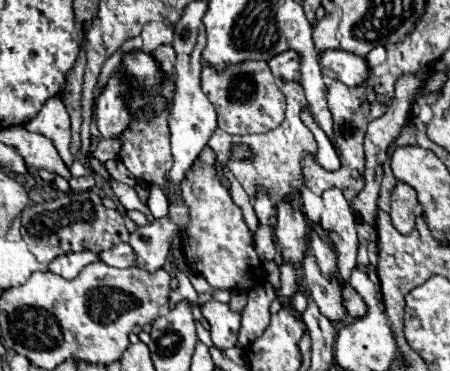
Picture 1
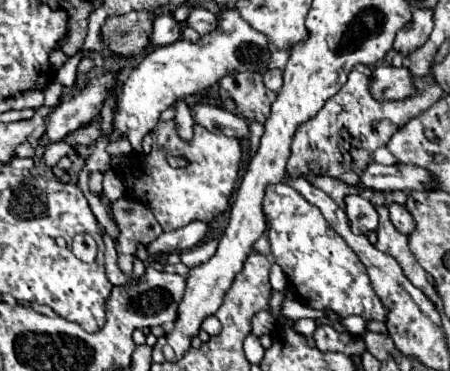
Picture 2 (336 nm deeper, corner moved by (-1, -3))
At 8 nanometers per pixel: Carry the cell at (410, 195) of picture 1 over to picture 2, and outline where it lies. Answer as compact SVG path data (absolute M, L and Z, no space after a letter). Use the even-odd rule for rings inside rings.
M394 203L390 207L390 219L394 223L394 227L406 235L410 235L414 231L414 217L410 215L410 211L404 207L404 205L398 205Z

